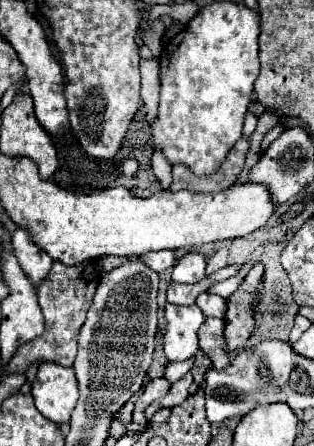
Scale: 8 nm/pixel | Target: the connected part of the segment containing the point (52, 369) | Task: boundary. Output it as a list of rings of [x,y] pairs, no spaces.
[[[50,362],[40,364],[36,382],[32,384],[32,396],[36,400],[36,408],[48,420],[56,424],[68,422],[78,402],[78,382],[74,370]]]

